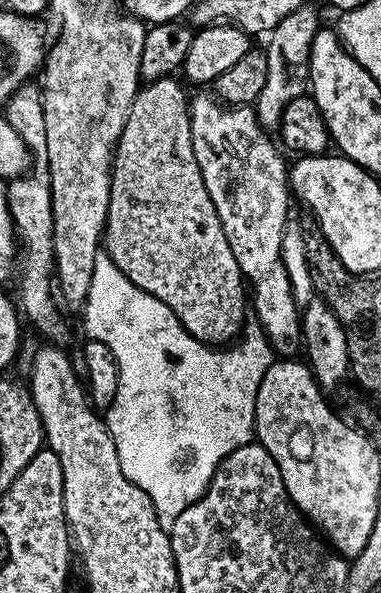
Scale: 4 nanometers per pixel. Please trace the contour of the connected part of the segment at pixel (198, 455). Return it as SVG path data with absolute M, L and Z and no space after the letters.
M100 252L95 256L93 280L89 284L89 292L87 299L82 304L81 313L83 313L83 326L87 329L86 337L92 342L105 344L105 348L109 348L109 352L113 352L115 363L119 369L117 396L113 400L113 404L106 407L105 421L113 444L117 448L117 460L121 460L121 472L125 472L129 481L137 484L137 488L141 488L151 497L151 503L155 505L159 523L165 528L170 528L177 520L177 516L181 516L181 512L185 512L185 508L192 506L207 491L207 485L215 475L216 468L237 448L252 441L255 434L254 408L257 404L257 392L261 386L262 377L265 376L266 370L273 363L271 343L267 341L262 329L255 324L248 325L245 336L240 337L230 348L215 349L208 346L206 342L198 342L183 327L181 320L177 320L177 316L173 316L173 312L168 306L161 304L161 300L157 300L157 296L149 296L149 292L137 288L137 284L133 284L133 280L129 280L129 276L125 272L121 272L121 268L117 268L117 264L105 252Z

